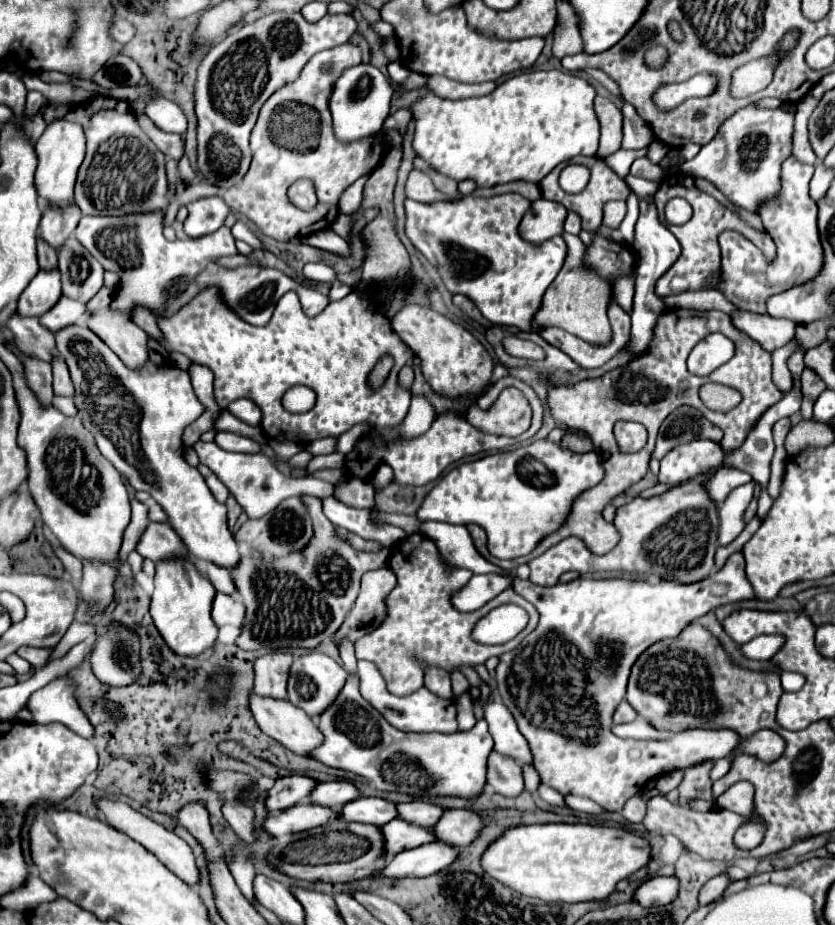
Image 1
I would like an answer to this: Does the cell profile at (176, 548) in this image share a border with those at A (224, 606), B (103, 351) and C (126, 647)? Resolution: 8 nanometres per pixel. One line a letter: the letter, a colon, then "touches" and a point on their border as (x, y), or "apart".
A: apart
B: touches (178, 536)
C: apart

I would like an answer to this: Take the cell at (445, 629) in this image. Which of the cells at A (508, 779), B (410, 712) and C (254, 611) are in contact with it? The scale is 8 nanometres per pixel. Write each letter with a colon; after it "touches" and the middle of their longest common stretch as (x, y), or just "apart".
A: apart
B: touches (385, 680)
C: touches (389, 556)

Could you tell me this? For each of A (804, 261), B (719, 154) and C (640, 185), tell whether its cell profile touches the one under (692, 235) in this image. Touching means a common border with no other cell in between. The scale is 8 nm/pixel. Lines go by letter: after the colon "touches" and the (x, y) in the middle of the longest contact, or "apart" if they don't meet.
A: touches (761, 250)
B: touches (687, 175)
C: touches (658, 187)

